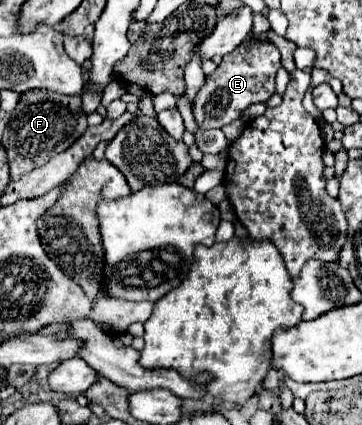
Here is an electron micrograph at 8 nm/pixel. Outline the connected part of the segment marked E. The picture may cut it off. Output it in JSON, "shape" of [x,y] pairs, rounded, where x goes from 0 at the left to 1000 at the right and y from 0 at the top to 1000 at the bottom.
{"shape":[[[671,99],[649,122],[616,132],[605,160],[572,179],[566,202],[539,231],[533,273],[555,306],[616,301],[649,287],[671,259],[704,240],[738,240],[760,221],[760,174],[776,160],[771,118],[738,99]]]}

